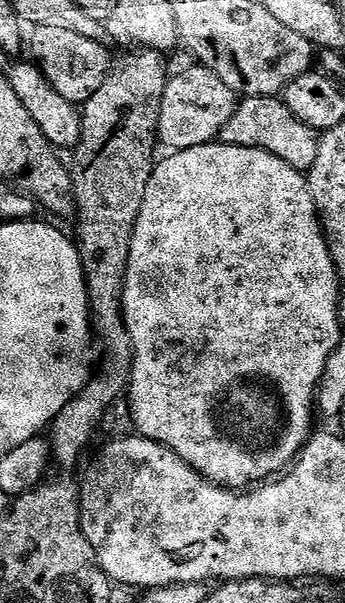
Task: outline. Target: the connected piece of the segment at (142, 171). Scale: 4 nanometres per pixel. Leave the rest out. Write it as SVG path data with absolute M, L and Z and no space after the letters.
M136 49L133 55L113 66L98 93L82 105L80 144L74 149L76 160L70 163L72 192L76 198L74 242L80 248L80 260L84 266L94 335L99 346L100 343L104 346L105 355L82 393L71 399L51 425L54 459L64 467L79 465L80 454L91 445L100 422L111 413L112 406L119 399L121 402L132 383L132 342L124 328L120 306L130 241L134 225L142 213L142 201L146 201L146 185L150 185L157 158L156 126L162 109L162 93L170 78L164 59L161 52Z

